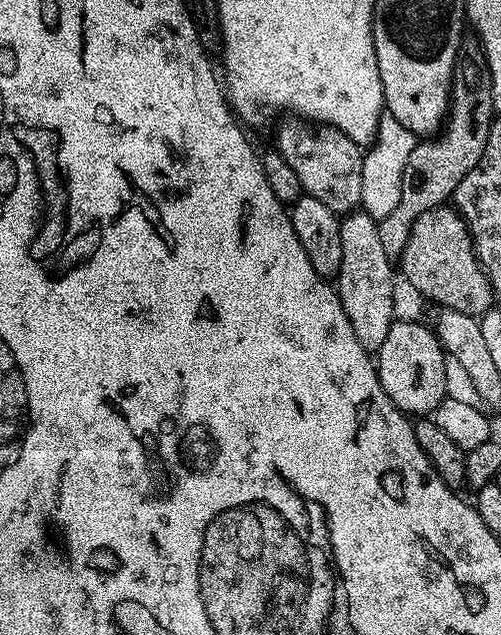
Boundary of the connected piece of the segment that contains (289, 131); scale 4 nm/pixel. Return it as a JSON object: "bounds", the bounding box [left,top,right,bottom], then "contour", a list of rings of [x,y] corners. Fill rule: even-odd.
{"bounds":[277,117,364,217],"contour":[[[287,117],[279,127],[279,143],[277,149],[289,166],[297,173],[297,178],[303,186],[305,195],[317,197],[317,201],[323,202],[329,209],[333,209],[336,215],[342,217],[349,211],[354,211],[361,204],[361,165],[364,152],[360,144],[353,142],[345,133],[341,133],[337,127],[326,125],[312,125],[307,121],[300,121],[295,117]]]}

